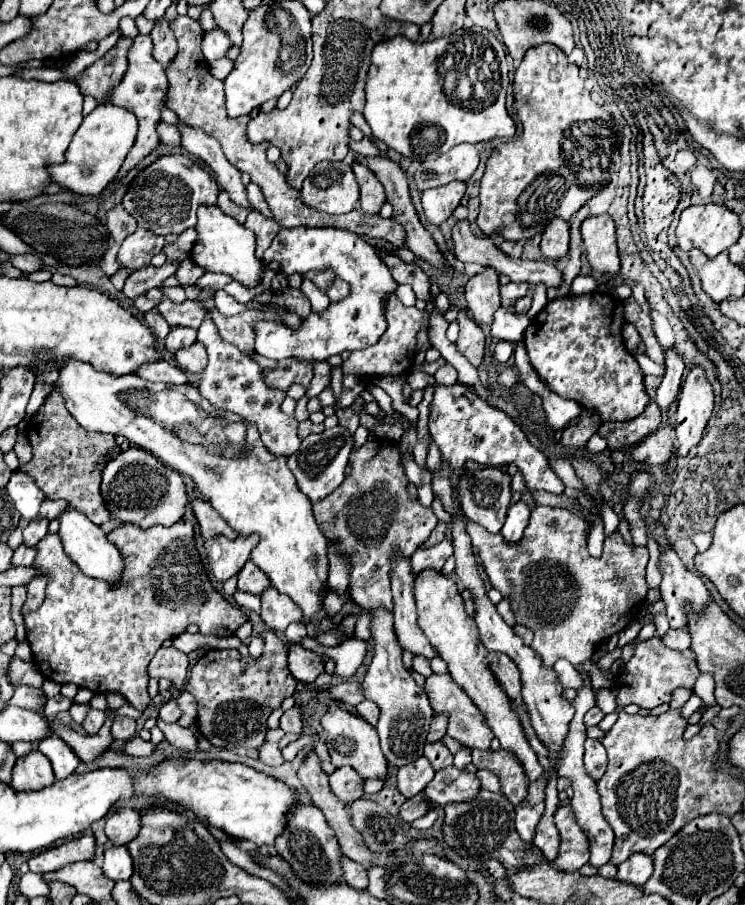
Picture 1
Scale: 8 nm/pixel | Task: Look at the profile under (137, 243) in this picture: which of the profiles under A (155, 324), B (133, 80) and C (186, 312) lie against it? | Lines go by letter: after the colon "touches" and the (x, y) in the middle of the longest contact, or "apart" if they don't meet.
A: apart
B: apart
C: apart

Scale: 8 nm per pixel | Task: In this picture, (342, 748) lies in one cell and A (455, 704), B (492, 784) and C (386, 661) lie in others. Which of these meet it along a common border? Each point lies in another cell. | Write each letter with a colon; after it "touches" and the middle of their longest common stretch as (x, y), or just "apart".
A: apart
B: apart
C: touches (380, 746)

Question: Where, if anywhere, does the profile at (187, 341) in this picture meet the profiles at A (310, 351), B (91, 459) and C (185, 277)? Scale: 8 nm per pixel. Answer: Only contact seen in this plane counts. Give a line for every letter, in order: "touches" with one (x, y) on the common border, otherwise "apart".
A: apart
B: apart
C: apart

